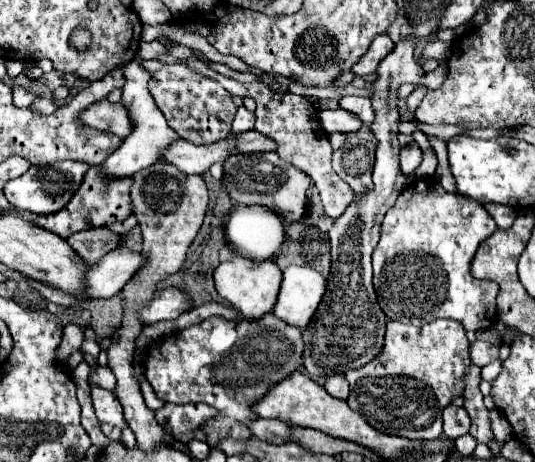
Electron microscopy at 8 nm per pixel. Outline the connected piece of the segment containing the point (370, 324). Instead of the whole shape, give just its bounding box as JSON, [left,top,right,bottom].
[302,39,447,379]

